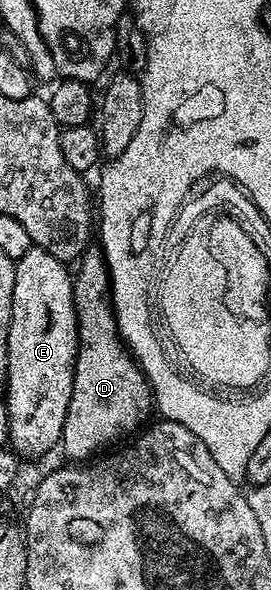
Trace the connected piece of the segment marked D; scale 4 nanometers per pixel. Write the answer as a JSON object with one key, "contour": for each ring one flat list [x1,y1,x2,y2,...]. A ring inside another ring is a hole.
{"contour":[[95,246,88,247,77,267,79,273,74,273,73,283,79,353,75,356,73,394,69,398,61,441,61,449,71,462,86,461,111,446,106,444,113,443,118,436,131,431,134,433,144,423,142,420,153,412,151,384,147,375,139,369,135,357,128,352,127,345,119,336,115,309,111,306,111,275,107,273,102,251]]}

